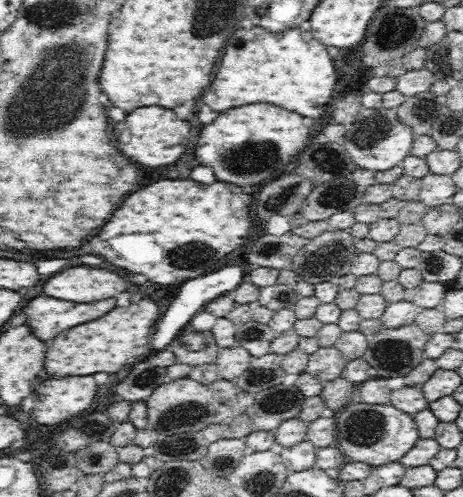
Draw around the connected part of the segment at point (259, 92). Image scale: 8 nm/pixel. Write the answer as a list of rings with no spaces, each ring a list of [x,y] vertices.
[[[255,26],[251,30],[237,30],[227,42],[217,76],[211,88],[205,90],[203,102],[217,112],[253,102],[271,102],[291,112],[299,112],[301,116],[317,118],[325,112],[335,82],[333,58],[311,32],[293,28],[271,34],[269,30]]]

